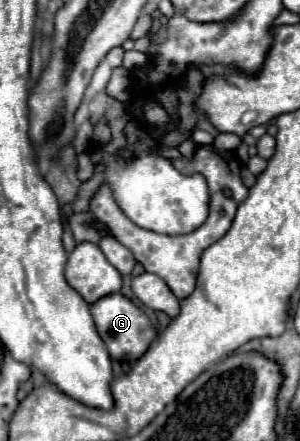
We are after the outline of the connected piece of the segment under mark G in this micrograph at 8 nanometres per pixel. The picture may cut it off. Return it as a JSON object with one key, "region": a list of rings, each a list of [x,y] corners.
{"region":[[[110,294],[110,296],[100,298],[96,304],[90,306],[90,312],[94,316],[98,334],[104,340],[104,344],[106,344],[112,360],[136,362],[148,350],[150,342],[156,338],[154,326],[150,324],[148,316],[134,302],[130,302],[122,294]]]}

